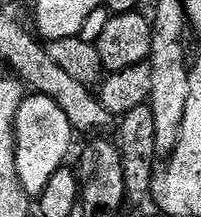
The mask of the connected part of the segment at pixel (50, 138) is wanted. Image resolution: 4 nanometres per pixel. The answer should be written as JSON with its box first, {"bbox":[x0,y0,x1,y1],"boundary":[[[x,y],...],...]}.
{"bbox":[17,93,74,197],"boundary":[[[36,93],[25,98],[17,114],[17,168],[23,189],[30,197],[41,196],[51,177],[66,166],[73,137],[74,127],[55,99]]]}

